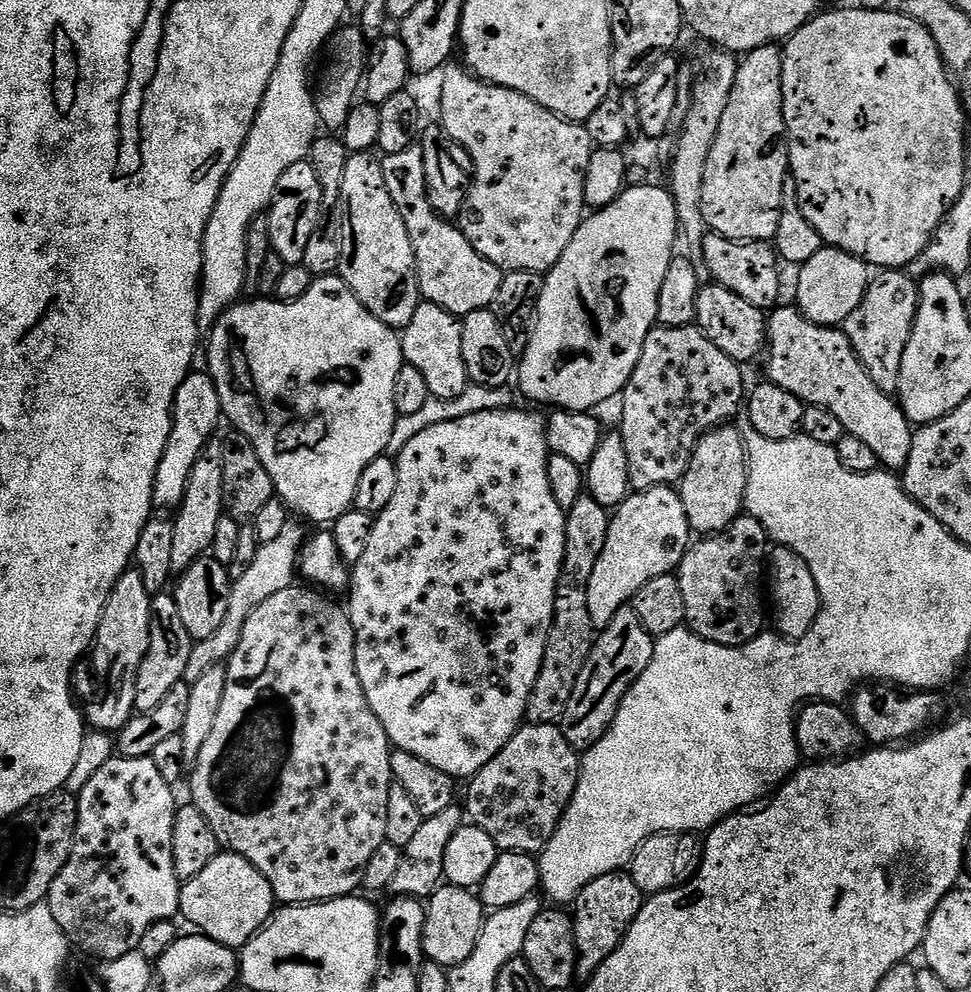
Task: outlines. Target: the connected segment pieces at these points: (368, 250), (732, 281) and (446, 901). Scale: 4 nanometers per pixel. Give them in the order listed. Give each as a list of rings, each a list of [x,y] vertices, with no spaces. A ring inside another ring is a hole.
[[[370,151],[351,153],[346,162],[346,174],[342,174],[342,201],[348,210],[348,221],[346,234],[342,234],[342,262],[338,274],[374,318],[381,320],[387,328],[402,330],[410,326],[410,318],[414,318],[414,310],[418,310],[422,297],[414,246],[410,234],[406,234],[406,222],[402,222],[398,206],[394,206],[394,198],[390,198],[390,190],[386,190],[386,177],[382,174],[380,161],[381,157]]]
[[[709,231],[704,238],[703,267],[715,283],[726,290],[738,294],[738,298],[746,298],[750,306],[758,306],[772,310],[781,303],[780,300],[780,268],[782,261],[776,255],[775,247],[763,240],[731,240]],[[780,300],[780,301],[779,301]]]
[[[445,883],[426,900],[426,926],[422,930],[422,946],[424,955],[443,968],[454,969],[470,954],[474,954],[474,946],[478,946],[478,938],[484,929],[486,909],[475,891],[467,888],[456,888]]]

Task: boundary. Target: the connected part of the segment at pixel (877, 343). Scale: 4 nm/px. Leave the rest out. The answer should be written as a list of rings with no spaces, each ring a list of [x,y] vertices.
[[[884,270],[873,275],[868,289],[854,314],[844,321],[842,331],[848,335],[856,357],[874,378],[874,386],[889,394],[899,393],[902,354],[910,342],[914,322],[920,305],[920,290],[917,281],[904,270]]]

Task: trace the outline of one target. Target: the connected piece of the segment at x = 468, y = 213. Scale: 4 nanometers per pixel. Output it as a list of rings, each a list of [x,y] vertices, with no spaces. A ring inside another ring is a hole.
[[[452,62],[443,69],[442,77],[444,81],[440,84],[440,108],[444,111],[444,120],[442,127],[454,138],[454,142],[462,145],[472,156],[476,177],[472,179],[472,188],[468,192],[468,201],[464,204],[464,209],[460,211],[458,217],[458,226],[466,234],[466,238],[494,266],[498,266],[504,272],[517,272],[518,270],[530,270],[547,274],[562,258],[566,246],[570,246],[570,238],[578,230],[581,220],[586,216],[586,205],[584,202],[584,179],[586,178],[586,166],[590,166],[590,158],[594,151],[594,145],[590,134],[584,129],[583,123],[564,120],[561,116],[555,116],[550,110],[546,110],[538,102],[526,98],[526,94],[518,94],[509,88],[503,88],[497,84],[488,84],[485,80],[479,80],[477,76],[472,75],[467,67],[459,63]]]

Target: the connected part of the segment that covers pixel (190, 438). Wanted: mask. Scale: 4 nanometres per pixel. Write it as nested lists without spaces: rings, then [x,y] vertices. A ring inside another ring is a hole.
[[[193,370],[188,373],[182,386],[178,386],[178,394],[172,407],[172,429],[166,442],[166,450],[162,454],[162,462],[158,462],[158,470],[154,478],[154,494],[152,503],[157,509],[180,507],[186,494],[186,486],[190,482],[190,470],[194,470],[194,462],[202,454],[202,450],[217,435],[222,413],[218,390],[214,386],[211,375],[207,371]]]

